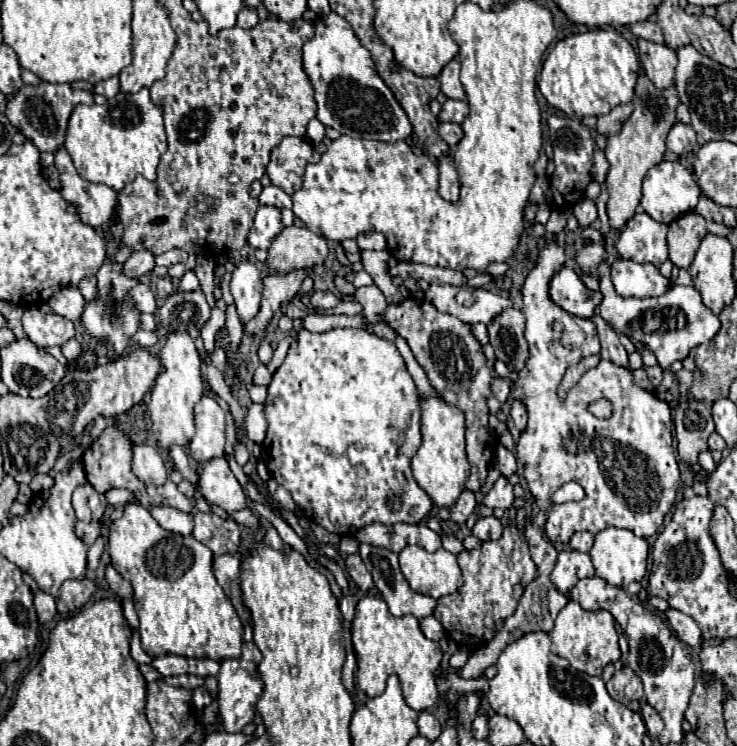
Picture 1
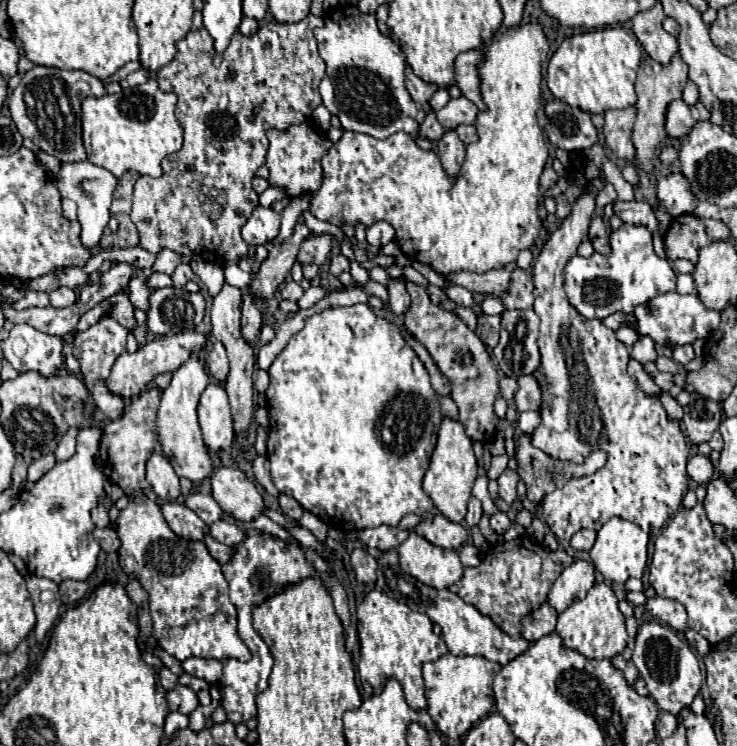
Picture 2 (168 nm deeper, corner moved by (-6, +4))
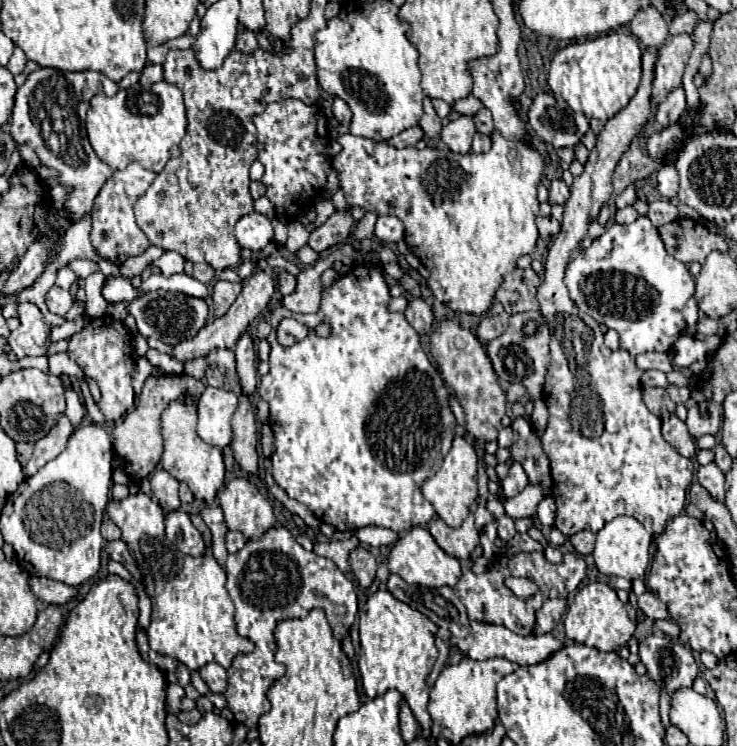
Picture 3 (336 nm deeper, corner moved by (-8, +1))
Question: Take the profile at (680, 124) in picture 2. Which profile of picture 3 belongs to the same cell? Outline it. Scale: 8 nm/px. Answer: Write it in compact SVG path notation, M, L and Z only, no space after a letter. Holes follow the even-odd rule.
M679 87L679 89L671 91L669 97L657 107L655 121L661 127L671 127L673 123L679 121L683 111L685 111L685 91L683 91L683 87Z

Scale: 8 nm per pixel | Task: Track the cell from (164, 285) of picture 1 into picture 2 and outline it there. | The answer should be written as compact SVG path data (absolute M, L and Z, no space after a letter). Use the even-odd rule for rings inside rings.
M183 262L183 264L177 266L177 270L173 274L173 284L177 288L183 288L191 278L195 278L195 272L193 272L193 268L191 268L189 262Z

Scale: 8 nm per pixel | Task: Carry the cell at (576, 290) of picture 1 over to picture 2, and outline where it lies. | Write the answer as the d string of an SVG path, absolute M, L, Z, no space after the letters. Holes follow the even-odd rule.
M621 224L617 230L613 230L609 234L609 254L599 254L593 252L593 256L583 258L583 256L573 256L567 266L565 266L565 292L567 298L571 302L573 308L577 308L579 314L583 314L585 318L607 318L615 312L621 312L629 318L629 322L633 322L633 310L649 300L653 300L659 294L665 292L673 292L675 290L675 282L677 282L677 274L671 268L671 262L667 258L661 258L655 254L653 250L653 242L651 242L651 232L645 226L635 226L635 224Z

